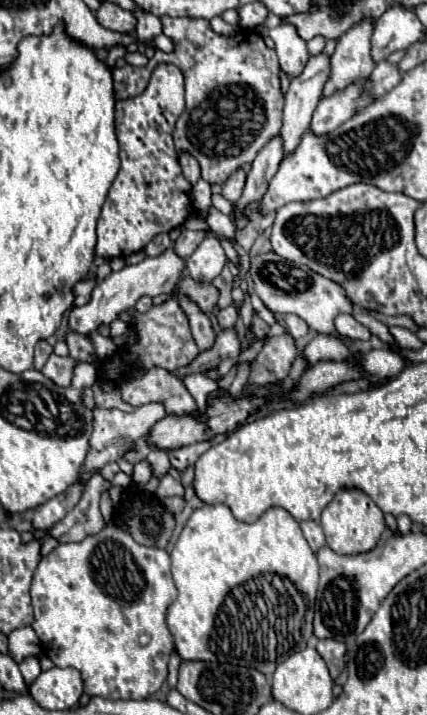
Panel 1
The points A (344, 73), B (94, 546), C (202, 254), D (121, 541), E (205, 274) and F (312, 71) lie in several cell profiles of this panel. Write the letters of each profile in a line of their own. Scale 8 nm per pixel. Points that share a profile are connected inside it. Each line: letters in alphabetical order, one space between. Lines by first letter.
A
B D
C E
F

